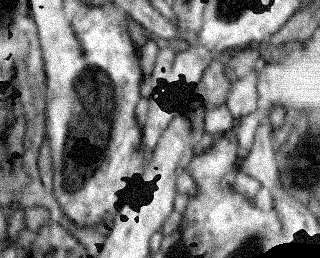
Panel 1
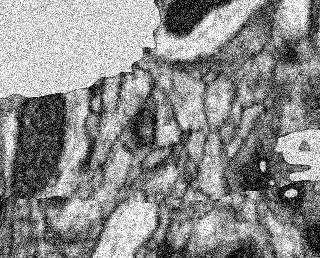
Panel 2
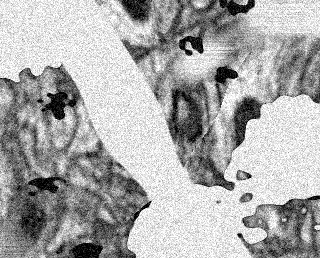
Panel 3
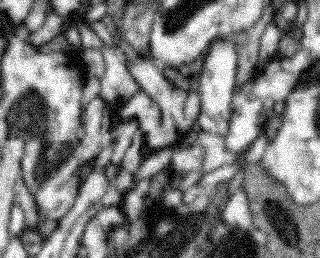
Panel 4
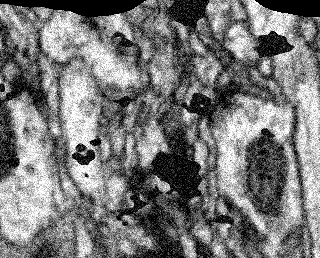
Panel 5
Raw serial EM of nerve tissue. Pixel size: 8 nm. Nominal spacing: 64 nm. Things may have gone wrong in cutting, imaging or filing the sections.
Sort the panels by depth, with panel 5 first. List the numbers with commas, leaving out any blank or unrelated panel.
5, 4, 3, 2, 1

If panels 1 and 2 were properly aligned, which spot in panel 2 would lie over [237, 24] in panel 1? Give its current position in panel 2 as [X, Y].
[187, 38]

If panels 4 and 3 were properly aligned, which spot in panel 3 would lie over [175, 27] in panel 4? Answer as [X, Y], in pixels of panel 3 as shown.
[133, 6]

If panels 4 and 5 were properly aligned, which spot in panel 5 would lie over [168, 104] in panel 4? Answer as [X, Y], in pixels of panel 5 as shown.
[127, 139]

